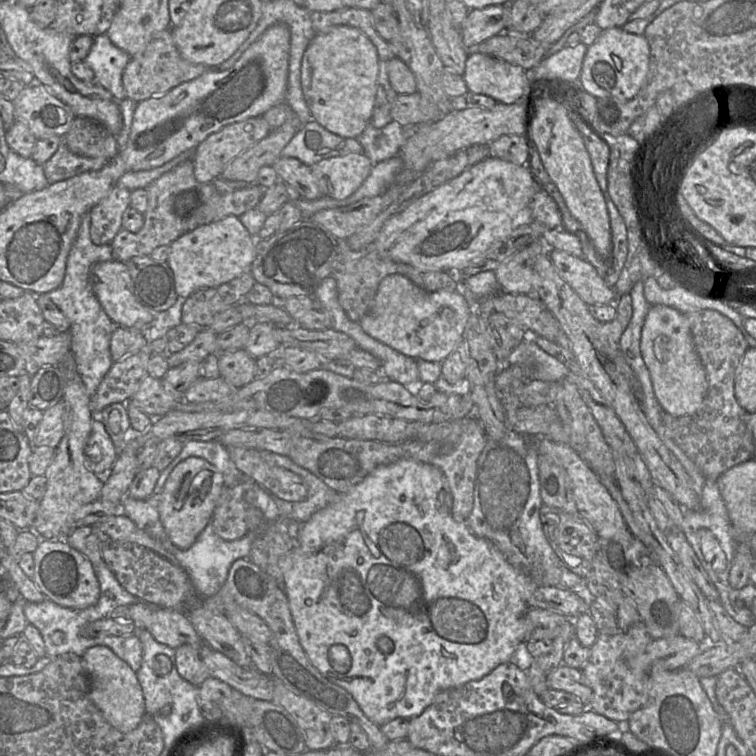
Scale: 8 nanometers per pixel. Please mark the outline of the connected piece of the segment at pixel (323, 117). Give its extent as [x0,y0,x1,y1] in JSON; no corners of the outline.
[300,25,387,137]

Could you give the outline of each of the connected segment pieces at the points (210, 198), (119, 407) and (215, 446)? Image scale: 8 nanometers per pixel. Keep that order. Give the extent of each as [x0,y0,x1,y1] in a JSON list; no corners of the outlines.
[[110,159,222,262],[95,403,143,454],[170,441,248,481]]

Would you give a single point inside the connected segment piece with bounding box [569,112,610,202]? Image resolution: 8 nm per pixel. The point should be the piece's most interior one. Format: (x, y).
(599, 151)

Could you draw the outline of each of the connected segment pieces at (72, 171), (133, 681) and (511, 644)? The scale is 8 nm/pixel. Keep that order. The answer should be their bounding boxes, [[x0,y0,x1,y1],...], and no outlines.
[[42,139,107,184],[81,645,146,733],[283,459,541,726]]

